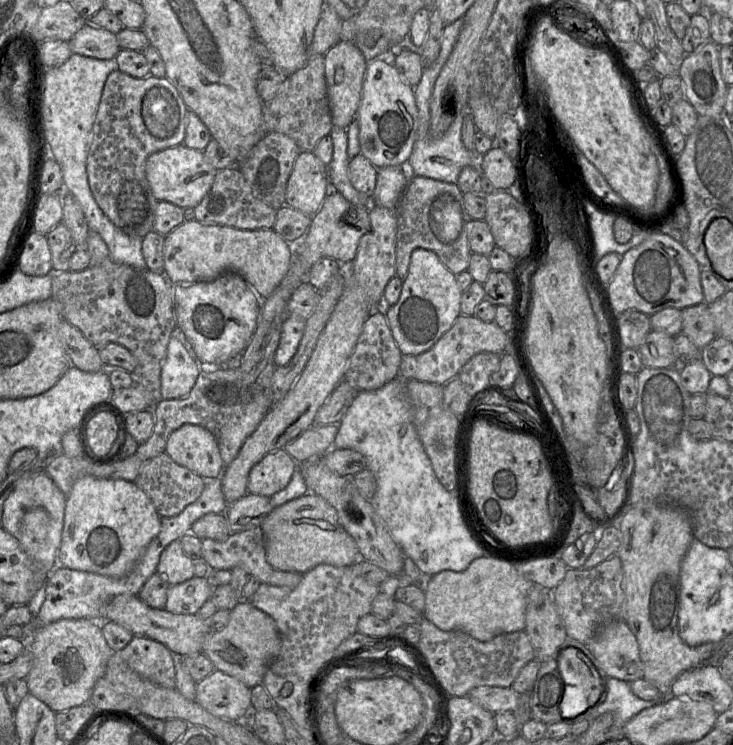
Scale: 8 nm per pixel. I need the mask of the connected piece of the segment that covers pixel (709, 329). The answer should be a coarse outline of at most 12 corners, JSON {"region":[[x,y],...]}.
{"region":[[709,304],[682,309],[682,333],[702,350],[717,337]]}

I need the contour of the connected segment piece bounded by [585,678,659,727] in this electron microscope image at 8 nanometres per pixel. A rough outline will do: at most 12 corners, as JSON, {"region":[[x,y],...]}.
{"region":[[607,678],[605,700],[585,719],[612,713],[624,727],[658,702],[642,700],[626,681]]}

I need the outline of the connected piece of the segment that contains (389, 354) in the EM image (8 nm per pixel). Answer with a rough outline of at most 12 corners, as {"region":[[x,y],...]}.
{"region":[[381,305],[366,319],[345,371],[358,390],[400,374],[402,353]]}

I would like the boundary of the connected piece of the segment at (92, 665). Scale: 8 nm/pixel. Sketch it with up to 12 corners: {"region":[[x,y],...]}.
{"region":[[61,619],[27,643],[29,692],[90,703],[113,651],[101,622]]}

